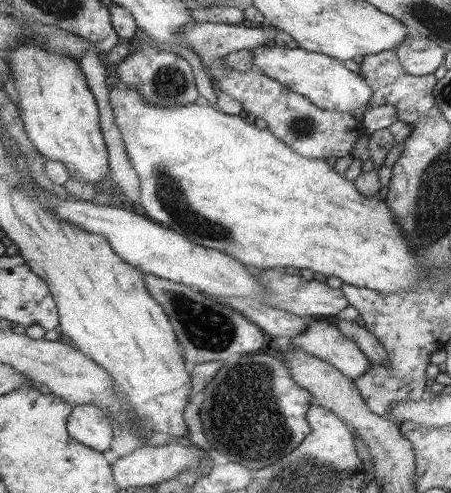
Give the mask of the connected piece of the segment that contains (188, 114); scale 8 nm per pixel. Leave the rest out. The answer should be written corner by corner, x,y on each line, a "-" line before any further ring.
119,81
110,90
109,103
116,129
120,133
125,152
132,169
139,179
138,210
149,220
157,224
171,228
180,235
187,236
192,243
202,247
212,248
216,251
226,252
234,259
239,260
244,266
252,266
258,269
279,269
292,267
297,270
310,270
327,277
338,277
341,283
347,283
354,287
365,287
382,293
396,293
406,291
409,287
418,284
419,279
425,277
424,269
418,265
417,255
413,252
409,241
401,232
388,203
379,199
377,193
373,196
360,194
355,184
346,180
339,167
328,165
324,158
309,158
301,156
287,146
282,140
272,136
264,129
248,125
237,115
228,115
220,112
216,106
202,106
191,103
190,105
176,105
173,107
156,107
148,105
136,93
135,89
128,89

